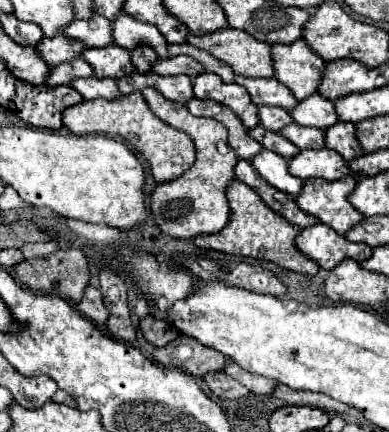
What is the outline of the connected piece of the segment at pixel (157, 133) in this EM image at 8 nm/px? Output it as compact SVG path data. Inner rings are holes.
M141 92L117 96L115 100L105 100L105 98L83 100L75 106L69 106L67 110L63 110L63 126L67 126L67 130L71 130L77 136L111 134L125 138L149 162L153 178L157 182L169 182L177 178L195 160L193 140L185 132L175 130L167 126L163 120L159 120L143 100Z

